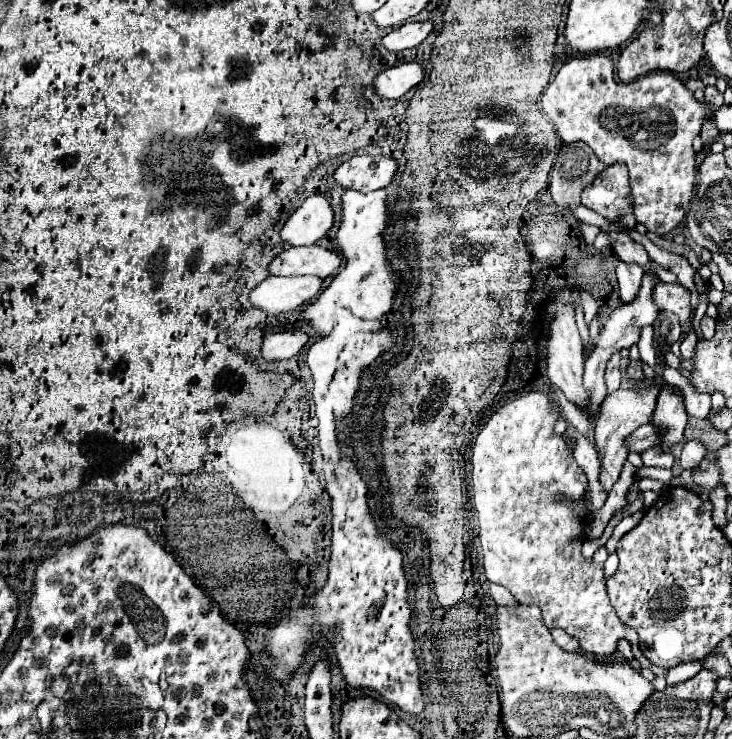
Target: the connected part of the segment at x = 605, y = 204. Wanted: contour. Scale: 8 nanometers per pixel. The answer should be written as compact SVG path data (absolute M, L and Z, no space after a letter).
M614 163L596 175L596 179L582 191L582 205L606 219L620 219L626 227L634 229L636 219L632 215L626 165Z

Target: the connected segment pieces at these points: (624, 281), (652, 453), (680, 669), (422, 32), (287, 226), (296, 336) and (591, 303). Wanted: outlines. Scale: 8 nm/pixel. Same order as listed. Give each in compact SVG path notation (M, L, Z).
M620 261L616 267L616 277L620 285L620 299L622 303L628 303L636 297L636 291L640 289L640 279L644 275L644 269L636 263L624 263Z
M662 447L646 449L640 457L642 457L642 463L644 463L644 465L650 465L650 467L664 467L664 469L670 469L672 463L674 463L672 453L670 453L670 451L664 451Z
M700 661L680 663L678 667L666 669L664 679L666 679L666 683L668 683L668 685L674 685L674 683L680 683L680 681L688 681L688 679L692 679L700 669L702 669L702 663L700 663Z
M416 21L416 23L404 23L398 29L392 29L388 35L382 37L382 45L388 51L404 51L420 45L428 33L432 33L434 23L432 21Z
M312 195L308 197L280 229L280 239L286 245L314 245L320 237L326 235L326 231L332 227L332 209L330 203L320 197Z
M280 331L272 333L262 343L262 359L266 361L282 361L294 357L308 341L306 331Z
M581 291L581 305L584 311L585 322L589 325L598 310L598 305L593 296L587 291Z

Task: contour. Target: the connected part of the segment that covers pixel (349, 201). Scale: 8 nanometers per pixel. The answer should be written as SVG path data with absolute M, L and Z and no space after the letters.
M346 189L342 195L342 221L334 235L334 243L346 259L346 269L340 269L332 283L302 311L300 321L306 323L318 337L328 337L336 325L338 309L352 309L354 317L364 321L378 321L378 315L384 315L384 309L378 311L380 305L392 305L396 293L396 275L386 261L386 251L382 245L382 231L388 225L386 211L386 191L374 193L358 193Z

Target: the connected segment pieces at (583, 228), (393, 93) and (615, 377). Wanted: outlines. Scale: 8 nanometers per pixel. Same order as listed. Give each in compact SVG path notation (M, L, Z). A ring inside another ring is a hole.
M578 223L578 233L580 233L580 239L586 243L586 245L592 245L592 241L596 239L596 235L600 233L600 229L598 227L594 227L594 225L588 225L588 223Z
M402 63L378 73L372 81L372 89L380 99L398 99L410 87L416 87L424 77L424 69L418 63Z
M612 355L612 359L608 361L606 367L606 387L608 393L614 393L620 387L620 355Z

